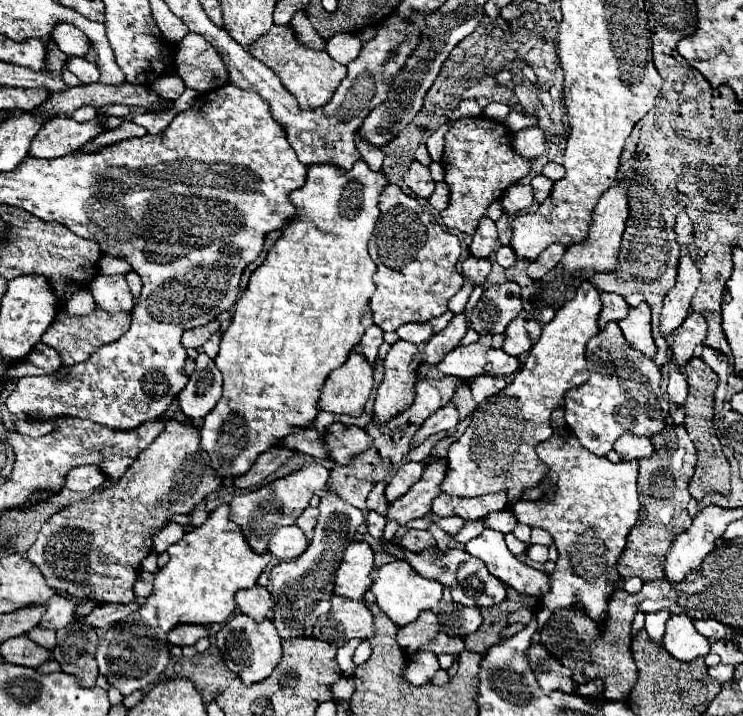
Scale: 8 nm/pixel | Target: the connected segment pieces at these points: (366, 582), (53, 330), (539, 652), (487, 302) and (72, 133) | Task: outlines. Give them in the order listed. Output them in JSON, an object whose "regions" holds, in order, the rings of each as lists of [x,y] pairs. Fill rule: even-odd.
{"regions":[[[[366,541],[348,545],[344,559],[336,571],[334,593],[350,599],[362,599],[366,589],[372,585],[374,553]]],[[[92,311],[86,317],[68,317],[68,315],[56,315],[54,323],[48,327],[48,331],[42,335],[42,341],[58,351],[62,357],[62,365],[76,365],[86,361],[94,349],[100,349],[100,345],[112,343],[120,339],[130,327],[130,313],[106,313],[106,311]]],[[[532,643],[526,651],[526,657],[530,661],[530,669],[536,675],[536,681],[540,685],[540,689],[550,695],[554,691],[564,691],[564,693],[574,693],[576,685],[572,681],[572,671],[564,665],[560,665],[560,661],[556,661],[548,649],[544,649],[544,645],[540,643]]],[[[504,281],[484,291],[480,303],[470,315],[470,321],[472,327],[482,337],[496,335],[496,333],[504,333],[508,323],[514,317],[518,317],[520,311],[522,311],[522,299],[520,299],[518,283]]],[[[54,117],[42,125],[42,137],[36,135],[30,145],[30,157],[52,159],[60,155],[70,155],[80,149],[84,143],[94,139],[100,133],[94,121],[76,123],[70,117]]]]}

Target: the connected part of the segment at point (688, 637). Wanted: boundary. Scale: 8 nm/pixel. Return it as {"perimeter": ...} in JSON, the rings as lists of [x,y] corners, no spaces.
{"perimeter":[[[672,615],[667,621],[664,649],[680,661],[694,661],[710,653],[710,641],[696,631],[692,617]]]}

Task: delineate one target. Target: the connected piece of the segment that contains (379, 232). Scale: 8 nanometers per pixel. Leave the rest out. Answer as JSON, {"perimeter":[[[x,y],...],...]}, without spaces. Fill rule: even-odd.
{"perimeter":[[[388,185],[380,195],[380,219],[370,239],[370,257],[378,269],[374,273],[376,293],[370,299],[374,323],[384,331],[396,331],[410,321],[430,321],[448,311],[448,301],[462,287],[456,263],[460,259],[460,241],[446,231],[430,209],[400,187]]]}

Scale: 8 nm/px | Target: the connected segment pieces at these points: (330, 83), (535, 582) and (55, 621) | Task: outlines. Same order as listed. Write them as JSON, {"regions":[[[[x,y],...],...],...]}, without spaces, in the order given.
{"regions":[[[[274,25],[266,35],[262,35],[252,45],[252,55],[278,75],[282,85],[298,99],[302,109],[316,109],[328,103],[334,91],[338,89],[340,81],[348,75],[348,69],[332,61],[332,57],[326,51],[314,51],[300,45],[288,25]]],[[[484,529],[480,537],[466,543],[466,551],[472,557],[484,561],[484,565],[494,577],[514,587],[518,593],[542,597],[544,593],[550,591],[548,575],[518,561],[506,547],[504,535],[498,531]]],[[[56,593],[56,597],[52,597],[52,601],[48,601],[48,609],[40,621],[40,627],[54,629],[54,631],[66,627],[74,619],[76,607],[78,607],[78,603],[72,597],[64,597],[62,593]]]]}

